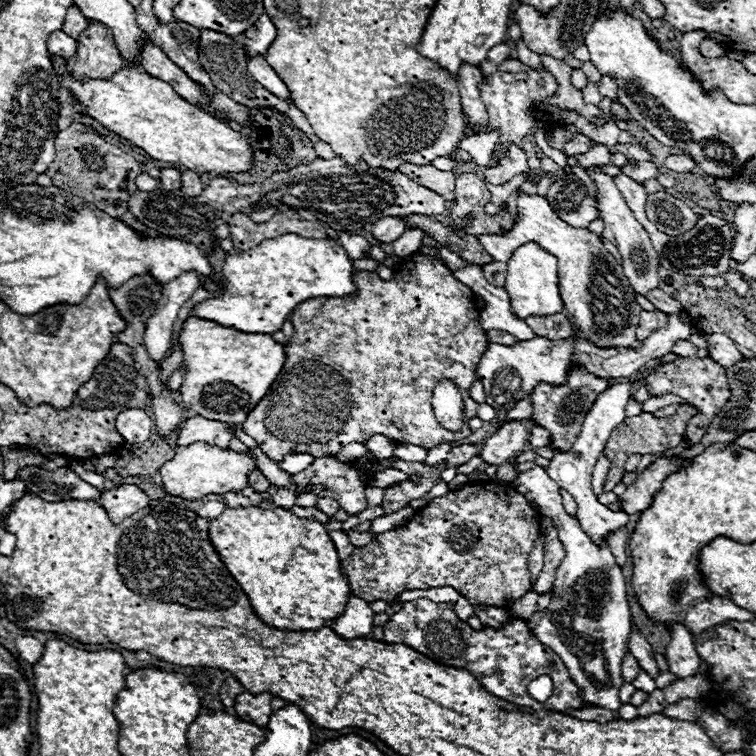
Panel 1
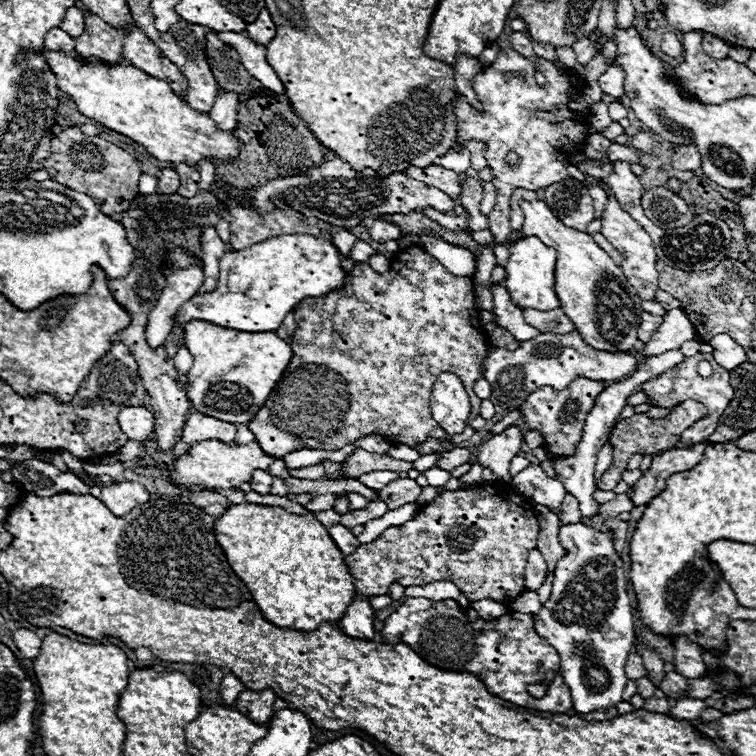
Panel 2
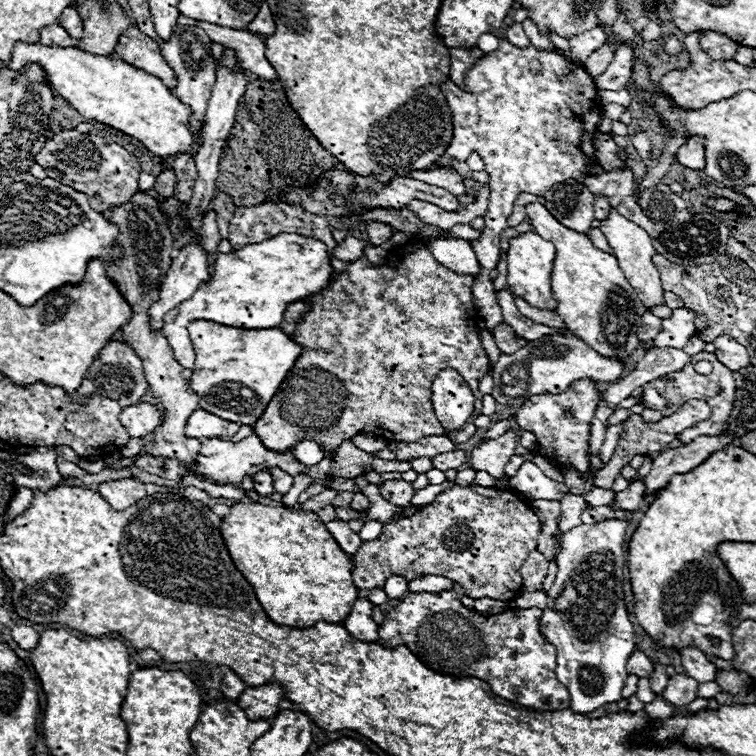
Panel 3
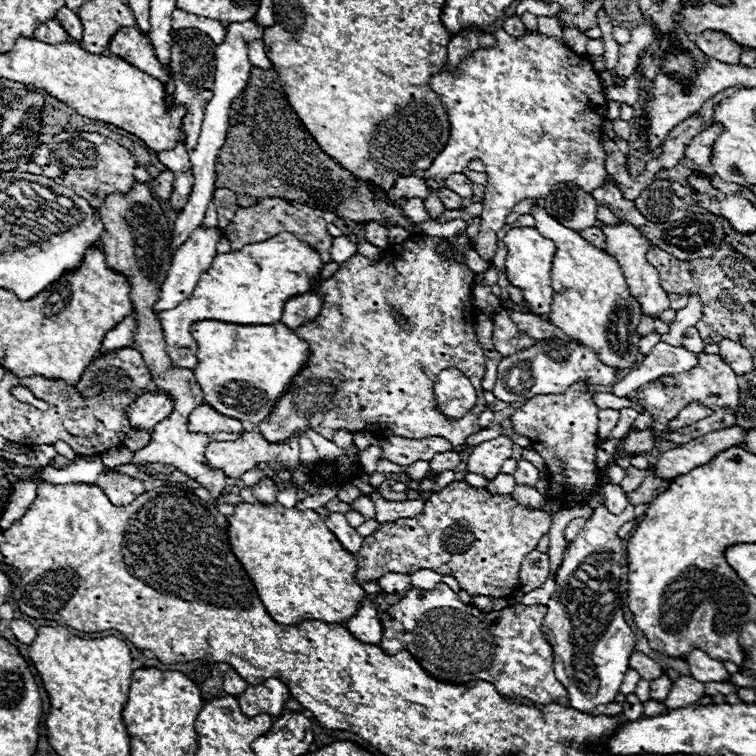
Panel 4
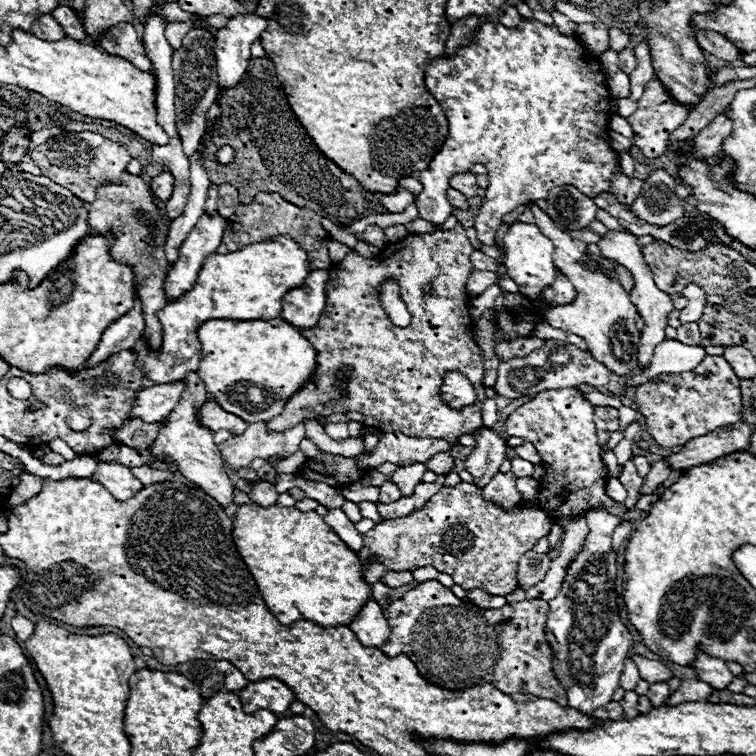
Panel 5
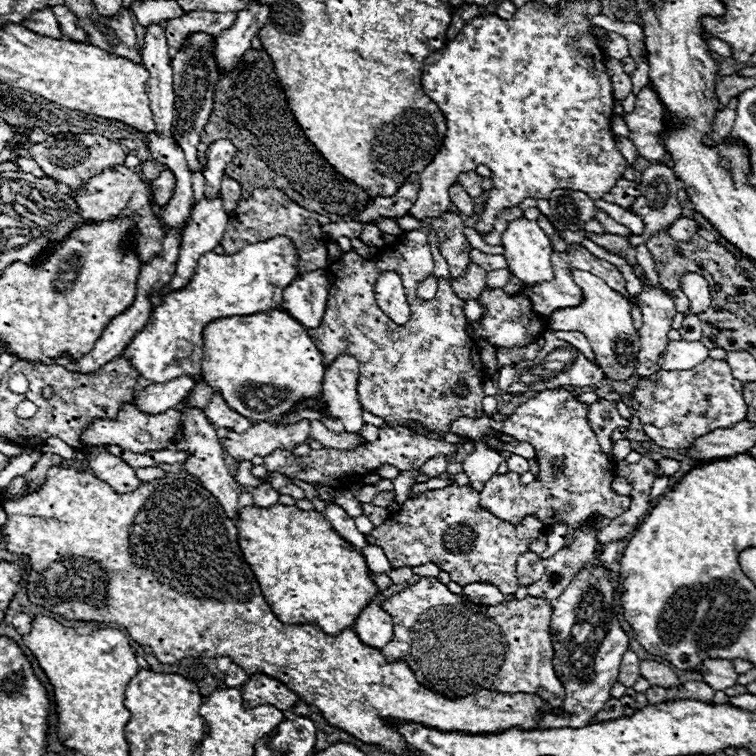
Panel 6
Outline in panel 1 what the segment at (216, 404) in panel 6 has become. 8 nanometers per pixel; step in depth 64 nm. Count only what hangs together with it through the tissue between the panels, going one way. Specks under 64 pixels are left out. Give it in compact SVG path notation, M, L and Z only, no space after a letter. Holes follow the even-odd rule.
M198 414L194 418L188 418L182 424L180 434L176 438L176 444L190 446L194 442L206 442L206 444L216 444L220 448L228 448L230 440L232 440L232 430L226 422L208 420Z

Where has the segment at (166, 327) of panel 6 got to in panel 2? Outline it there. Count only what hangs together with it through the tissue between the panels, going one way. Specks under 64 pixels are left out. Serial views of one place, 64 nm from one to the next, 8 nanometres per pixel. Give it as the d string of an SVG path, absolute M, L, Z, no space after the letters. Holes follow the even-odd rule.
M282 234L238 252L226 252L220 258L216 290L192 296L178 308L174 322L180 322L182 328L190 320L206 320L242 332L274 332L300 300L328 294L346 284L340 260L334 244L308 234ZM182 338L182 346L176 352L176 368L182 374L188 374L188 370L192 368L192 354L190 354L190 350L184 344L184 338Z

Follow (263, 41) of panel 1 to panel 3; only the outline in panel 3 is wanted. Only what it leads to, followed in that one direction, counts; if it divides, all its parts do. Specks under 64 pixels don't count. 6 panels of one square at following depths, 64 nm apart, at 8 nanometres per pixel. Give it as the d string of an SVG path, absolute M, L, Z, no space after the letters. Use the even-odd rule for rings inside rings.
M266 2L260 6L260 12L256 14L256 20L252 20L246 28L248 28L250 32L260 32L262 36L270 36L270 34L274 34L276 24L274 24L274 18L272 18L270 6L268 6Z

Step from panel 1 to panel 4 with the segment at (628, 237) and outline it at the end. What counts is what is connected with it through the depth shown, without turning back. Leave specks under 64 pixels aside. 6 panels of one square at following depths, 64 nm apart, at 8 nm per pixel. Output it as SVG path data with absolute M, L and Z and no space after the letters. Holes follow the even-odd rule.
M620 222L618 226L604 226L602 232L606 234L606 248L604 248L604 252L614 256L616 262L620 264L620 268L624 272L624 278L626 278L626 284L628 284L628 288L632 292L632 298L636 298L640 302L642 312L646 316L660 318L660 312L670 308L670 300L668 300L668 294L658 284L656 268L652 264L648 264L648 260L646 260L646 252L648 252L648 248L652 244L644 236L640 236L640 232L636 232L630 224L624 224L624 222Z

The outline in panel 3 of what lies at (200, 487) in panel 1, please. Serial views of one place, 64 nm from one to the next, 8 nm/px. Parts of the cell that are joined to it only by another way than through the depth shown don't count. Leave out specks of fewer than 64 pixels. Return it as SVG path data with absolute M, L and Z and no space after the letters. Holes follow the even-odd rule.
M250 434L248 438L244 438L240 442L226 442L226 440L220 440L220 438L208 438L208 440L202 442L200 456L198 456L196 464L198 464L200 474L204 474L208 480L218 482L218 484L238 484L238 482L242 482L244 476L252 476L258 470L264 470L264 468L270 468L270 466L278 466L290 476L304 472L314 480L328 480L331 477L331 459L325 458L316 466L308 467L296 462L292 452L294 450L272 452L272 450L264 448L262 440L256 434Z

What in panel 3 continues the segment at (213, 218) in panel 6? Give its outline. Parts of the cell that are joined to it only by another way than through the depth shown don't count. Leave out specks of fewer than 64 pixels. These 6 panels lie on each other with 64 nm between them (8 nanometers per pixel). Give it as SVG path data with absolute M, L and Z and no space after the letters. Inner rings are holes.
M200 238L186 244L172 260L160 298L150 308L150 320L154 330L162 330L164 314L176 308L180 302L192 298L196 288L208 278L208 254L200 244Z

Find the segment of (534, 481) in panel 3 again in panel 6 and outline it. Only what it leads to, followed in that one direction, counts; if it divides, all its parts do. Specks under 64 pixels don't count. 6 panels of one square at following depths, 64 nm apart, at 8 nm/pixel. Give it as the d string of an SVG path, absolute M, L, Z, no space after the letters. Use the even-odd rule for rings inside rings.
M510 454L506 462L508 462L508 468L510 468L510 472L524 474L524 472L528 472L528 470L530 470L530 466L528 466L528 460L526 460L526 458L522 458L522 456Z

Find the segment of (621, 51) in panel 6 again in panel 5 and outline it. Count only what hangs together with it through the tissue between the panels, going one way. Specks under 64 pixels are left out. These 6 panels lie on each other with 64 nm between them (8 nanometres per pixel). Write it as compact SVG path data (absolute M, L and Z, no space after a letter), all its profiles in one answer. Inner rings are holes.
M610 28L610 48L614 50L614 52L620 52L620 50L624 50L626 46L628 46L628 36L622 32L622 30L618 30L618 28Z

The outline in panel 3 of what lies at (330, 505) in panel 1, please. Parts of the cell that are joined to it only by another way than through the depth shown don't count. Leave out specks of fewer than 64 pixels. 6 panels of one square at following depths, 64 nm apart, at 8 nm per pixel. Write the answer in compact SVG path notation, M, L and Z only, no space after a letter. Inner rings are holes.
M324 490L324 492L320 492L320 494L316 494L316 496L312 496L312 498L308 498L304 504L298 504L298 508L302 508L302 510L310 510L310 512L318 512L318 510L322 510L322 508L326 508L326 506L330 506L332 504L332 500L336 498L336 494L338 492L334 492L334 490Z

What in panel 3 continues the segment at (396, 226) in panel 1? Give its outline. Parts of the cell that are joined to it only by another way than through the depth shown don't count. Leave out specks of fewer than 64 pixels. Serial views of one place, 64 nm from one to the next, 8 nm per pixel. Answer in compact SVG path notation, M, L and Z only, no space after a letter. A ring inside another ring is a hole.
M370 222L368 228L366 228L366 232L368 232L368 242L374 244L374 246L380 246L386 240L390 240L390 236L392 236L394 230L388 224L382 224L382 222Z

